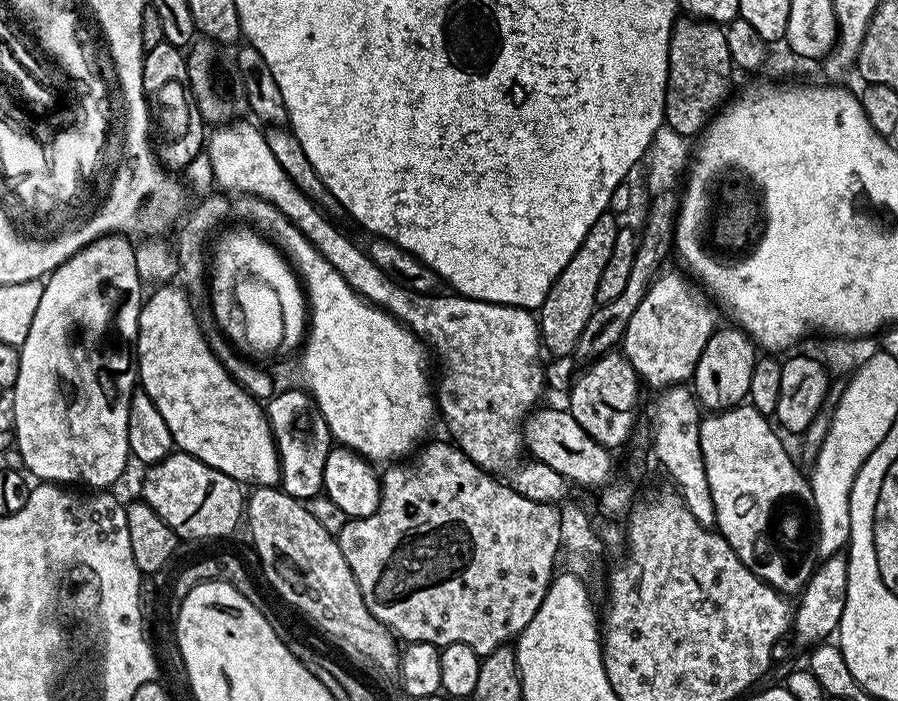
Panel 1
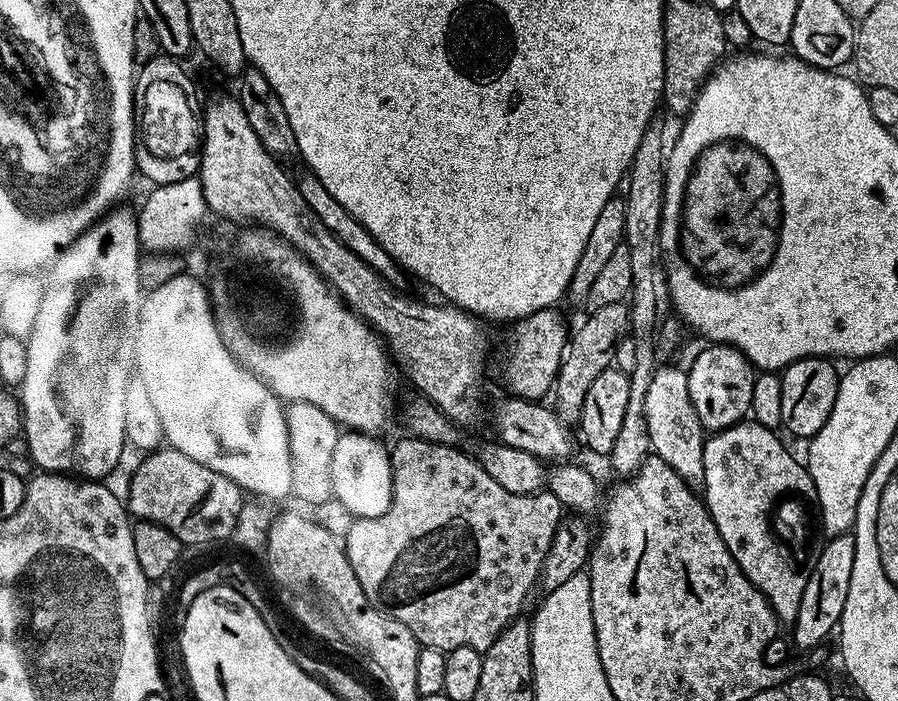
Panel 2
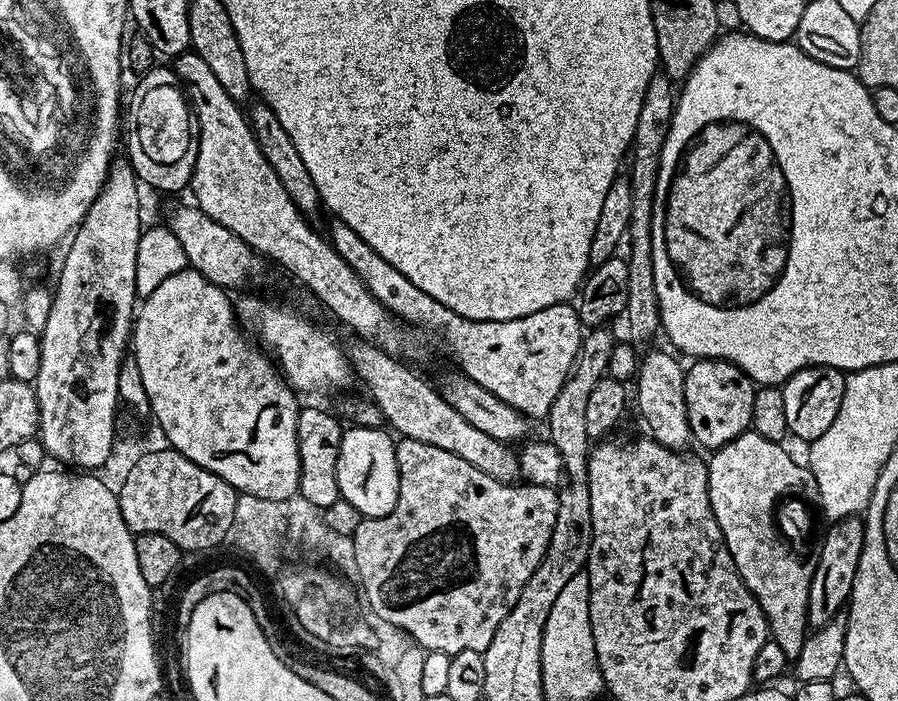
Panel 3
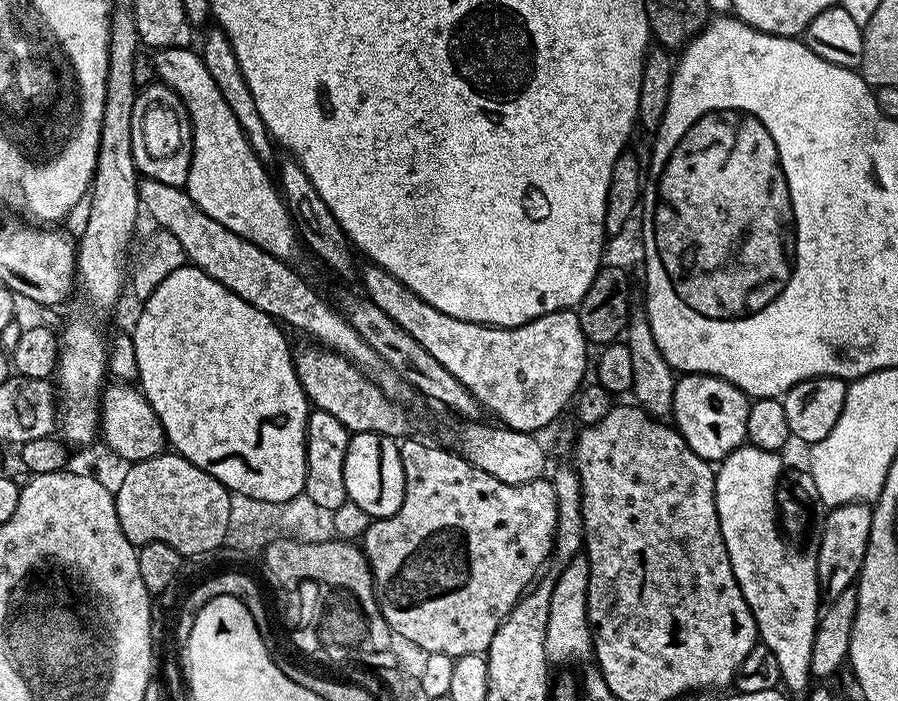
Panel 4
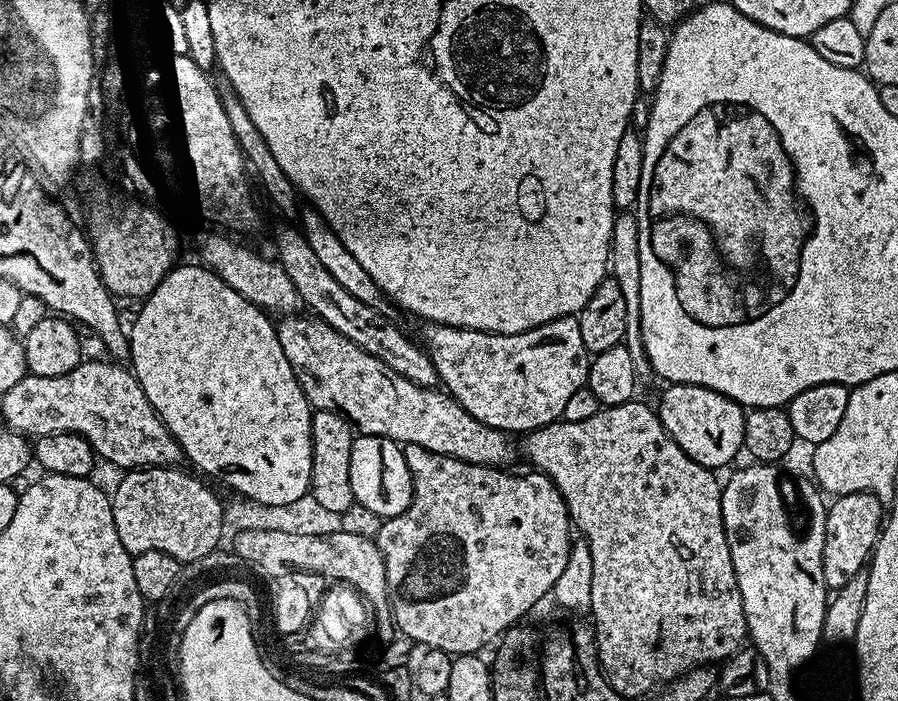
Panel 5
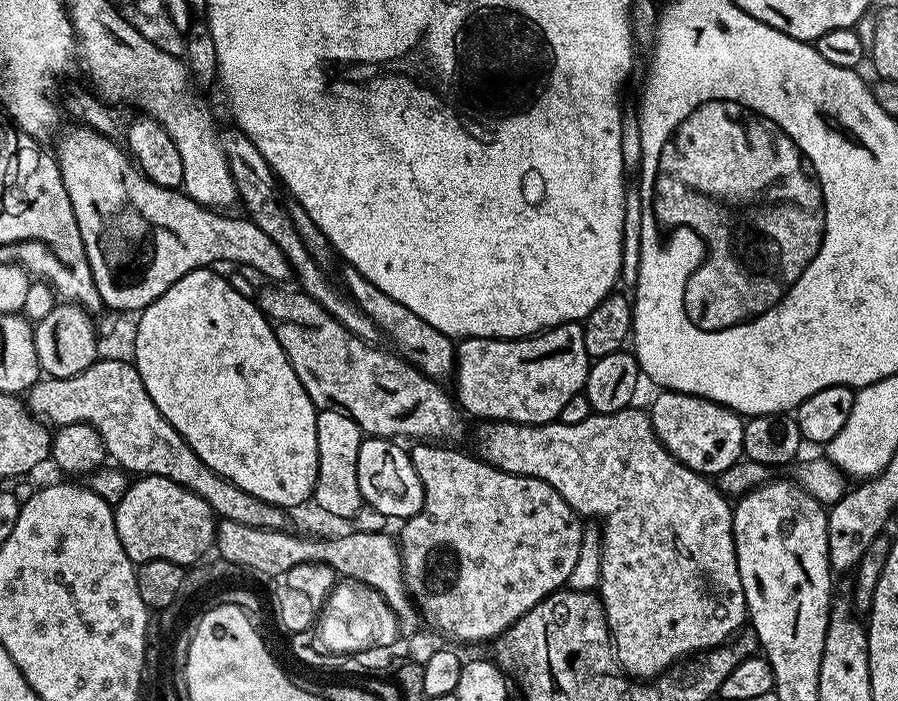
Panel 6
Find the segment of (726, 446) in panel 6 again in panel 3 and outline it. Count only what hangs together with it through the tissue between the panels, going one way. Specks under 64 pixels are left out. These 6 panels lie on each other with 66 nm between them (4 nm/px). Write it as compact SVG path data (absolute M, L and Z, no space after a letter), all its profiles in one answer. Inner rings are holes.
M697 359L689 364L684 373L684 386L686 418L692 440L707 450L726 446L726 442L751 429L757 385L738 365L725 360Z

